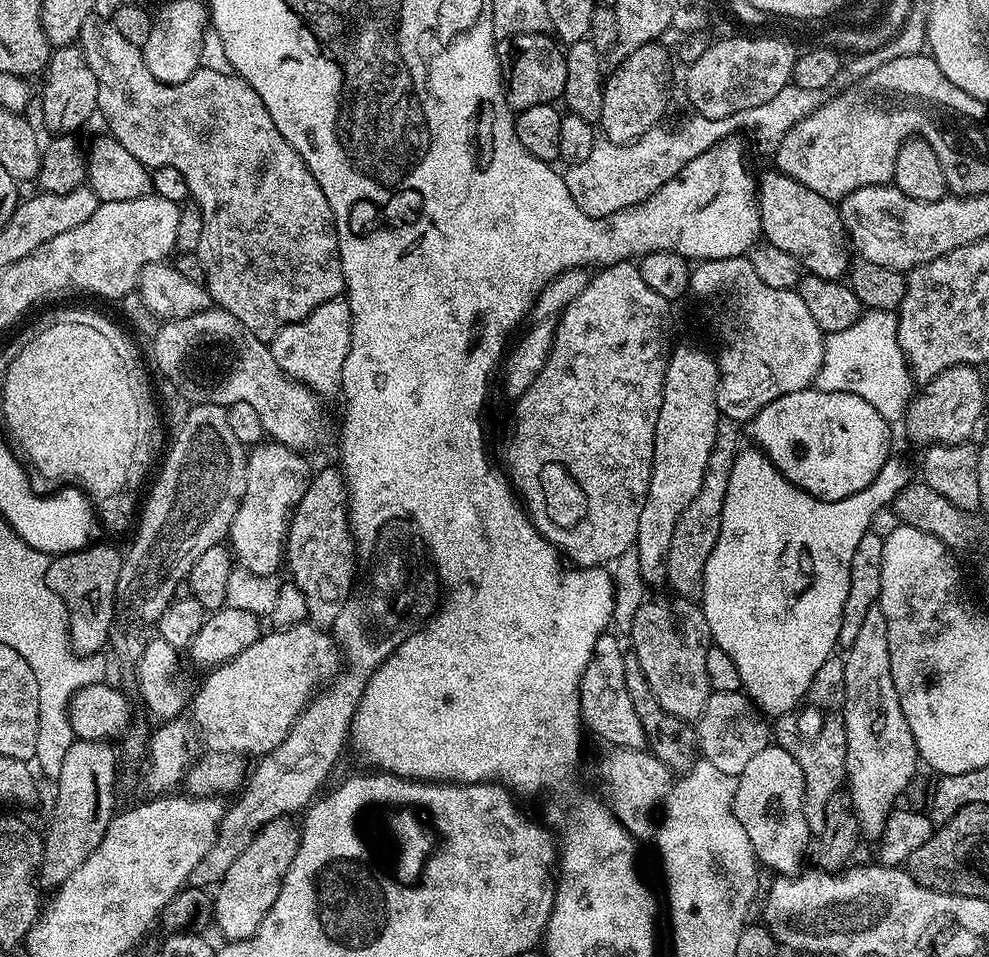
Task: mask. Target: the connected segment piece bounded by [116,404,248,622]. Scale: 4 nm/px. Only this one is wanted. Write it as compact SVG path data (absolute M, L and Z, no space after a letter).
M193 404L187 409L189 412L185 414L184 421L180 424L180 429L176 432L176 437L171 437L170 443L167 445L166 451L162 456L162 463L159 465L158 471L155 473L154 479L151 481L152 493L148 496L148 501L143 501L142 507L138 512L138 523L135 525L134 533L136 537L132 540L132 545L129 546L128 552L126 548L126 555L124 556L124 565L118 574L118 586L116 587L117 597L121 601L124 600L141 616L142 619L148 622L155 622L156 619L162 614L162 610L166 610L166 606L172 601L174 594L174 586L178 582L187 580L190 570L194 566L194 562L198 562L198 558L202 558L205 550L210 550L210 546L215 544L225 543L230 526L234 522L234 518L240 509L240 500L244 496L246 490L246 466L248 465L248 452L246 445L238 442L238 438L232 431L230 431L230 422L226 419L226 407L222 404Z

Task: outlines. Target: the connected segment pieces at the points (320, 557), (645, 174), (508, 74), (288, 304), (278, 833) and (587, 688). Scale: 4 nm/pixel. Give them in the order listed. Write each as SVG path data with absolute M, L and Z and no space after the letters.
M335 467L332 468L324 468L321 472L319 469L313 475L306 494L302 494L292 514L286 541L286 572L288 568L289 574L292 575L289 576L291 583L296 584L306 598L308 620L320 630L331 629L334 618L338 618L342 606L353 595L352 575L357 575L358 572L356 546L348 522L348 493L344 487L343 475Z
M660 126L651 128L645 136L639 136L631 144L615 144L603 138L597 139L589 156L583 162L567 165L563 177L570 190L570 198L574 198L576 205L588 216L605 217L623 208L635 208L664 185L660 180Z
M518 34L509 40L499 41L496 56L500 59L506 102L513 110L550 104L563 97L567 58L561 45L554 42L551 35Z
M99 14L88 16L86 22L82 22L78 47L82 50L90 70L94 70L94 78L98 78L100 89L96 107L99 115L101 117L104 115L108 119L107 131L110 135L118 142L122 142L122 146L126 146L126 150L130 150L130 154L134 154L138 162L147 164L149 169L158 166L174 166L174 170L180 171L182 178L186 178L189 197L200 208L202 216L201 242L194 252L202 262L204 284L208 289L209 297L219 307L234 314L234 318L238 318L238 322L242 322L242 326L246 326L250 334L268 342L278 334L278 330L282 330L287 324L297 324L300 320L307 318L315 308L322 306L322 302L337 299L345 291L344 275L340 265L340 247L336 237L336 222L332 218L330 202L326 202L326 194L318 186L314 174L310 174L306 162L302 162L298 150L294 150L294 146L290 146L290 142L282 138L274 118L270 118L270 110L262 106L262 98L258 98L255 90L242 77L232 72L218 74L218 70L206 70L199 67L193 76L186 78L186 82L164 84L158 78L154 78L154 74L150 74L150 70L144 64L143 51L130 42L126 42L126 38L122 38L122 34L114 30L111 19L104 17L103 20Z
M279 818L261 828L250 846L246 846L246 850L238 854L234 866L226 870L215 889L214 924L216 928L220 927L225 941L245 940L253 936L262 918L266 918L270 906L274 906L280 883L284 880L286 870L290 870L290 862L294 862L294 854L300 845L300 828L292 825L290 821L288 818Z
M605 634L599 636L596 640L596 645L592 647L592 653L590 654L590 662L584 666L584 673L580 679L580 718L585 729L588 728L597 736L600 740L605 740L608 746L612 748L644 748L646 741L644 739L644 731L642 730L642 722L638 718L638 714L634 714L634 706L630 702L630 694L626 694L626 678L624 677L624 658L626 652L625 649L620 649L620 644L615 640L611 634Z

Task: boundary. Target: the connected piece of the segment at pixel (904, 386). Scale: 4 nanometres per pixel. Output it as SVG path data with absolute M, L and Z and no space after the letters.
M868 310L854 326L831 333L824 342L824 361L816 375L815 388L819 392L858 394L858 398L870 402L889 425L899 425L913 395L914 377L896 340L897 319L897 313L892 310Z

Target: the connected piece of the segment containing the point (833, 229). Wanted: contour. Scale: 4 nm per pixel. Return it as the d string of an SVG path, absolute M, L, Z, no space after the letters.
M771 171L758 180L763 239L778 246L778 250L786 250L786 254L794 257L805 273L820 276L824 280L840 280L848 271L850 248L846 243L839 207L833 201L822 198L822 194L814 194L814 190L802 186L802 182L784 172Z

